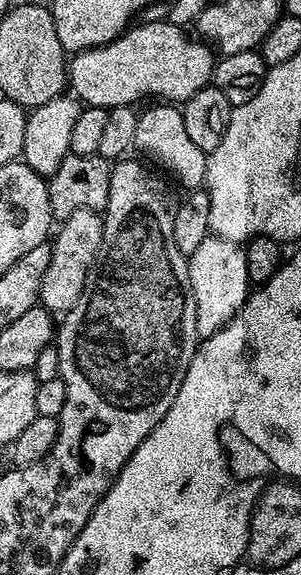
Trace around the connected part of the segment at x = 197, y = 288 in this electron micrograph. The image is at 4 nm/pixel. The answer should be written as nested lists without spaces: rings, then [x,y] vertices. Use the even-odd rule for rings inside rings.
[[[207,235],[204,243],[200,243],[200,247],[189,254],[188,260],[192,295],[196,299],[196,331],[199,338],[205,339],[223,329],[242,310],[242,305],[251,292],[246,250],[237,241]]]

